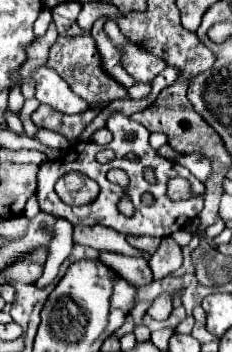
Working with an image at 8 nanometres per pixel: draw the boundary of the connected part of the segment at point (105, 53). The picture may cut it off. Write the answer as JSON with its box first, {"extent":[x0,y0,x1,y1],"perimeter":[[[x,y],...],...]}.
{"extent":[91,17,135,89],"perimeter":[[[101,17],[98,19],[92,27],[91,37],[96,42],[97,49],[101,56],[102,68],[105,69],[107,75],[111,75],[115,81],[121,81],[121,85],[125,85],[125,89],[133,87],[135,81],[125,73],[125,69],[121,67],[121,61],[119,61],[119,53],[117,49],[113,47],[111,41],[107,41],[109,37],[103,33],[103,25],[105,21],[108,21],[107,17]]]}

